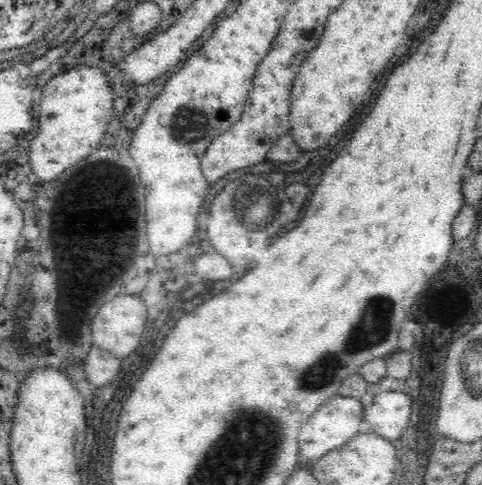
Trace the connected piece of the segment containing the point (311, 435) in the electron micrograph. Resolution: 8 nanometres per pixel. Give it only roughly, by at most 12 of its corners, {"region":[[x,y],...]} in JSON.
{"region":[[340,394],[317,408],[300,430],[310,461],[359,433],[365,408]]}

